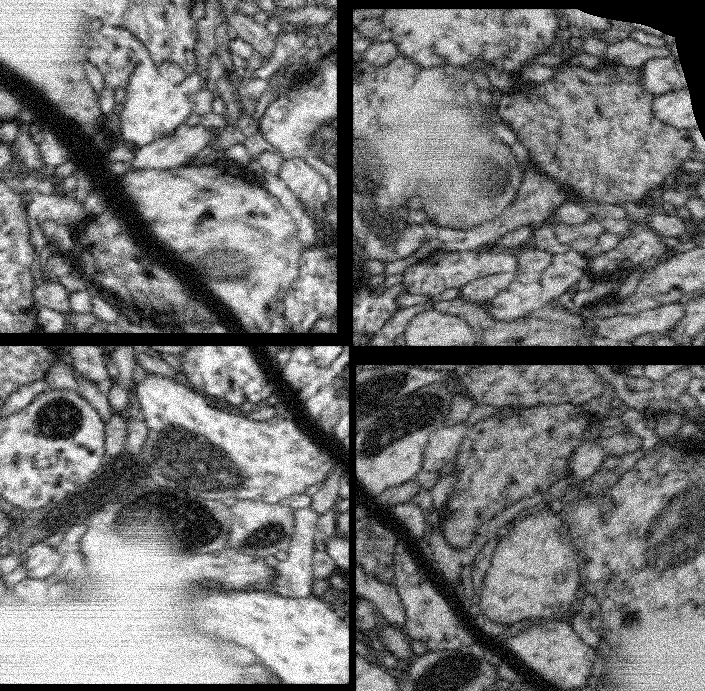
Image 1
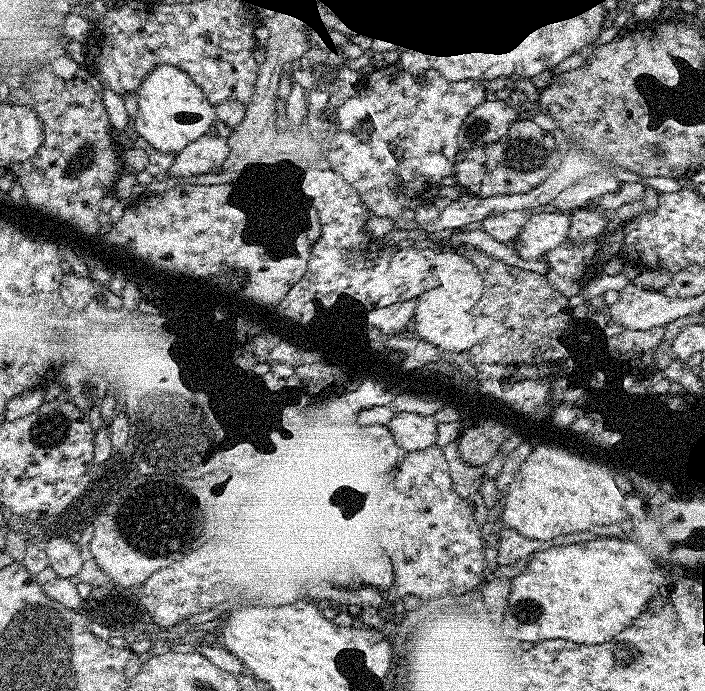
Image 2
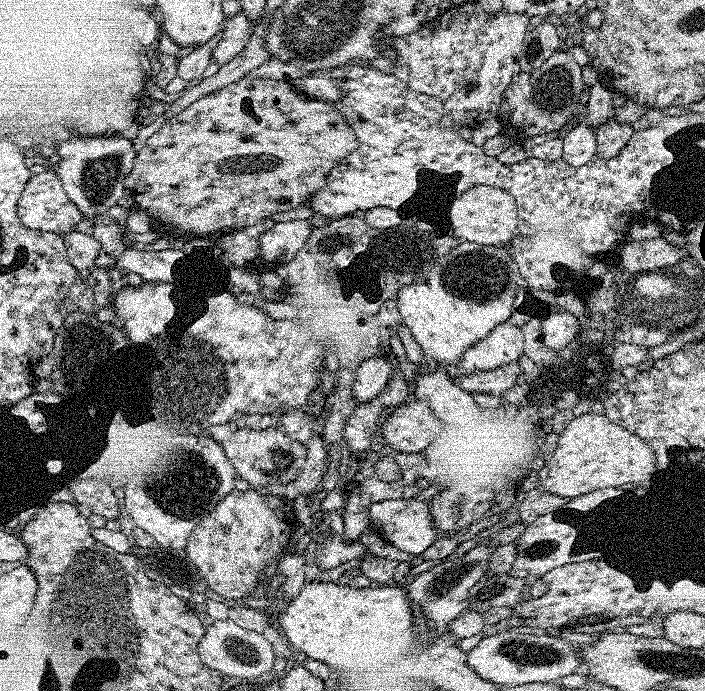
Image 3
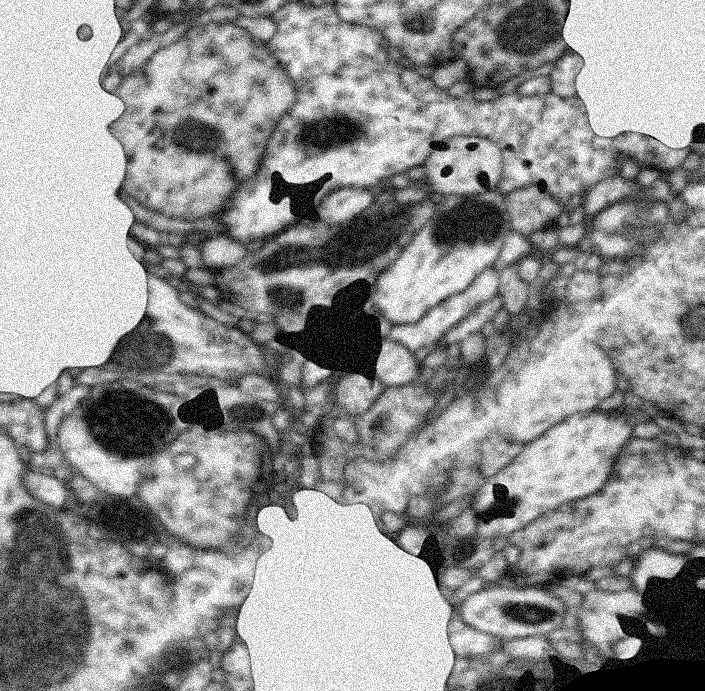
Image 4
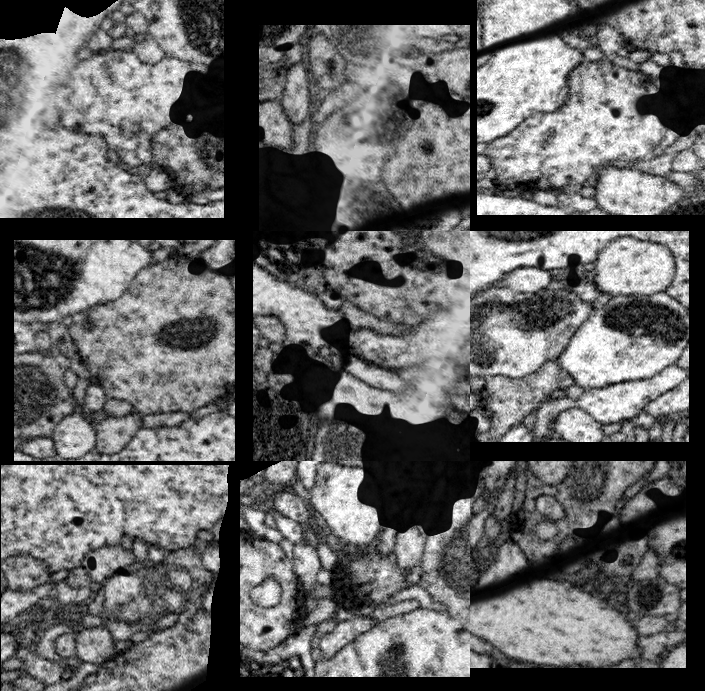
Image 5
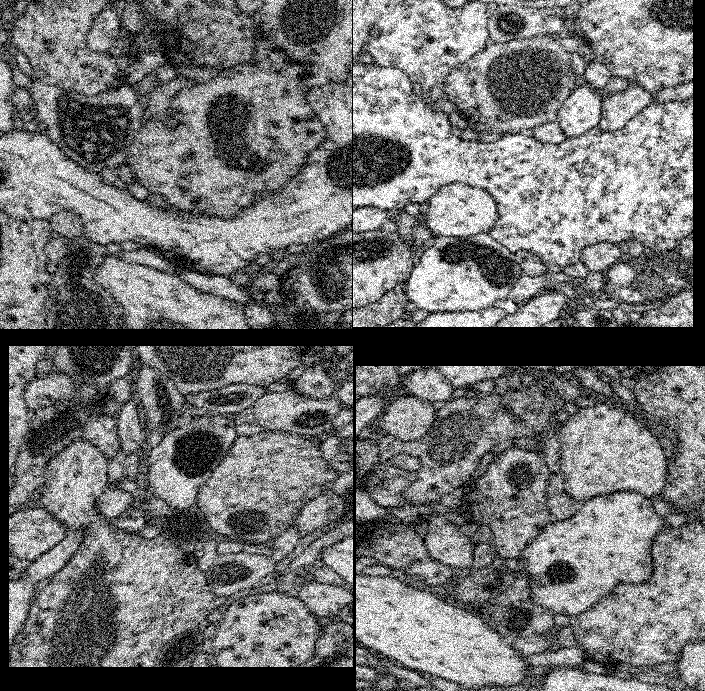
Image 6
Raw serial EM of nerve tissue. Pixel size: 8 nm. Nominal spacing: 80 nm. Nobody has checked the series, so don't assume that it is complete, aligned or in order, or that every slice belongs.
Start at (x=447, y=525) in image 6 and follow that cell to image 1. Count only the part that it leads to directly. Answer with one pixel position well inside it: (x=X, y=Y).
(x=388, y=601)

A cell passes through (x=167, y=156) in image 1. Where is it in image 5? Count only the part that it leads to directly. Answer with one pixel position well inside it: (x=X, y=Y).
(x=409, y=546)

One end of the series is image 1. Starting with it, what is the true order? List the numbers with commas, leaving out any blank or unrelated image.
1, 2, 3, 4, 5, 6

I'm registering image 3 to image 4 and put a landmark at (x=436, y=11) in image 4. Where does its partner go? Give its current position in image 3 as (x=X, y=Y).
(x=485, y=73)

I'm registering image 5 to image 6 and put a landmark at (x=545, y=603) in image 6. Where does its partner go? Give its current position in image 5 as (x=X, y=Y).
(x=669, y=580)

